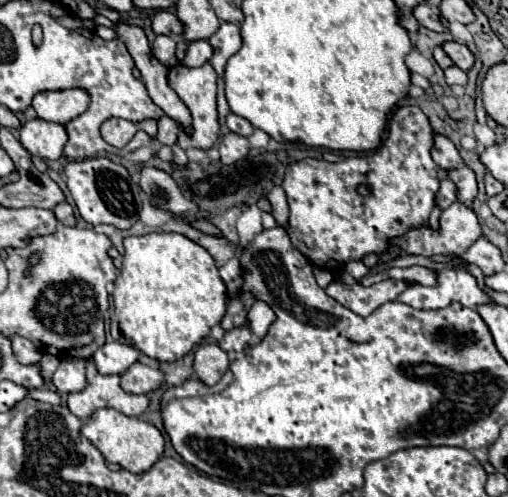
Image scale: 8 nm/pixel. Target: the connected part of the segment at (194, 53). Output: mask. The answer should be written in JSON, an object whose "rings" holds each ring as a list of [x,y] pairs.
{"rings":[[[197,40],[197,42],[189,42],[187,44],[187,54],[183,58],[183,66],[189,66],[189,68],[197,68],[197,66],[203,66],[205,62],[209,62],[209,58],[213,56],[213,48],[205,42],[205,40]]]}

